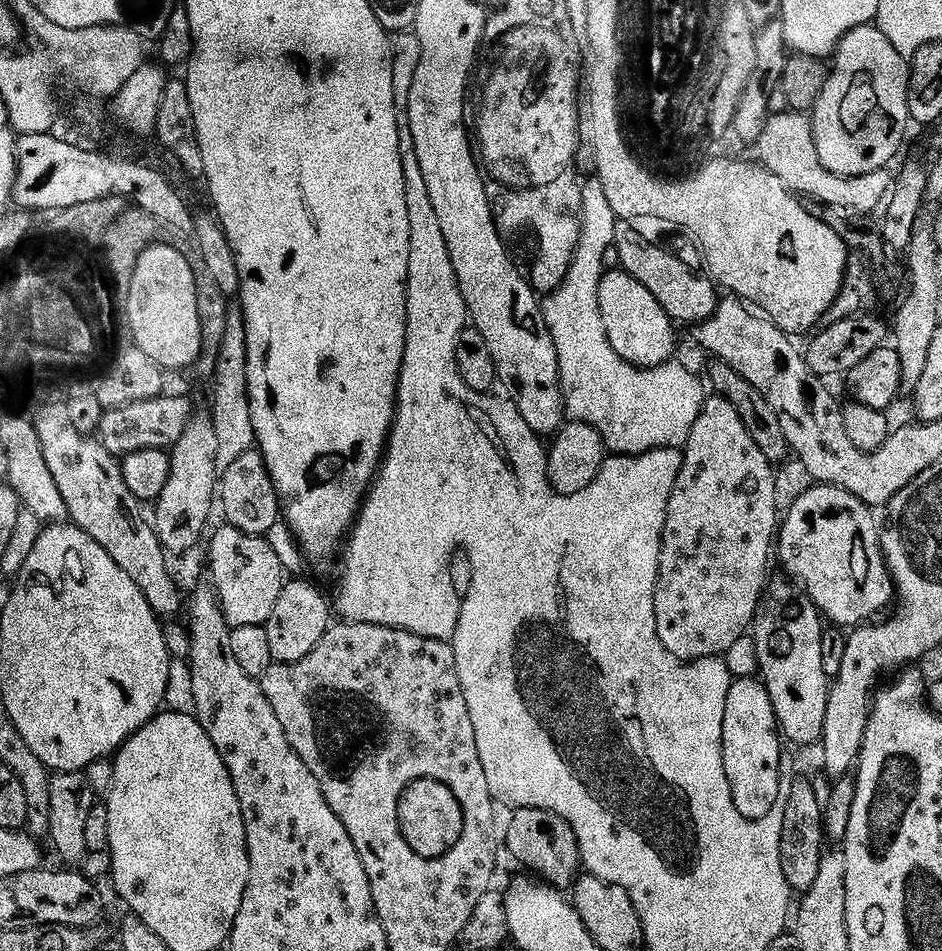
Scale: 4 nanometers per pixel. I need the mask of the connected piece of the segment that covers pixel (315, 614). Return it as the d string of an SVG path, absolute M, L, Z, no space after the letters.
M292 578L285 583L282 594L278 594L274 614L270 614L266 625L270 638L270 654L277 664L302 662L302 658L306 658L319 646L334 620L329 597L327 600L310 581L296 579L300 578Z

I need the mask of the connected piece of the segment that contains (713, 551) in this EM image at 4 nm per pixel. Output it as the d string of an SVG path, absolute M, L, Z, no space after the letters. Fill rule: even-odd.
M709 395L701 410L698 420L693 429L687 444L682 448L684 461L682 470L678 474L678 482L670 494L670 506L666 514L666 526L664 527L664 545L660 551L660 573L656 583L656 593L654 594L654 614L658 622L658 638L662 638L662 644L670 654L674 654L680 660L691 662L693 660L704 660L708 656L717 658L723 657L753 627L756 613L760 610L760 602L764 598L764 593L770 583L768 577L768 563L774 560L774 541L778 536L778 516L776 520L776 504L778 505L778 493L776 483L776 473L774 465L758 450L758 445L754 443L754 438L750 438L750 430L746 430L746 422L738 418L738 410L730 406L730 402L725 396Z

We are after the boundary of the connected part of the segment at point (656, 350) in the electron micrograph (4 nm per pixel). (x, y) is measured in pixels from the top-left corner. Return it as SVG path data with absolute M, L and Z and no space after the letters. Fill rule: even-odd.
M608 270L598 287L598 303L601 306L602 319L606 326L606 335L614 350L636 368L662 366L677 355L677 325L662 310L658 298L642 286L628 272Z

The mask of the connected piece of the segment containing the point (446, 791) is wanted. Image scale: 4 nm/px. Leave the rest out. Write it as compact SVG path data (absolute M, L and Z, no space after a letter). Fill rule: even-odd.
M418 779L406 789L399 802L399 824L407 844L420 857L440 859L461 840L464 811L453 791L436 779Z

